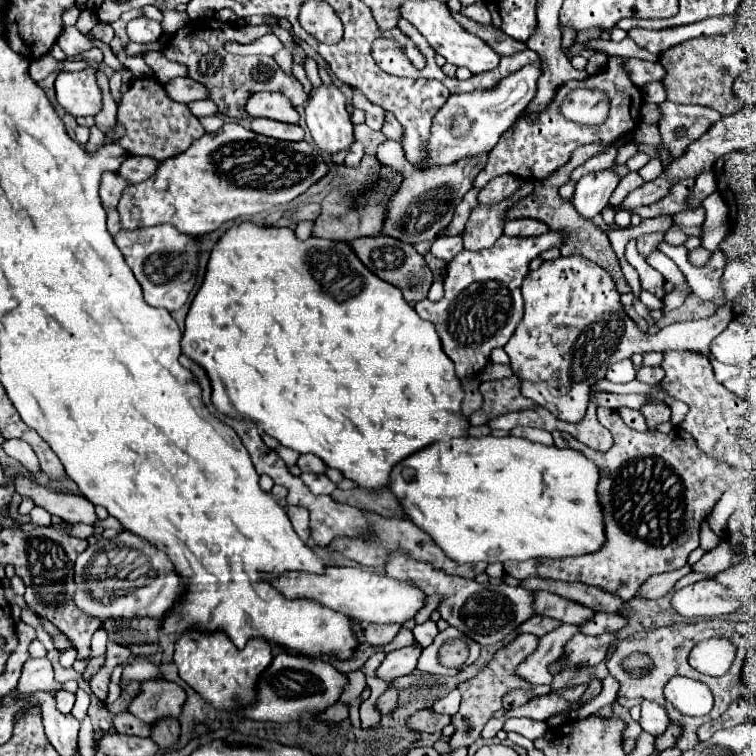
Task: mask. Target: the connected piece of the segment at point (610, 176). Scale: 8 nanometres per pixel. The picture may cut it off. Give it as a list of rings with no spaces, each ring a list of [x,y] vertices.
[[[609,169],[581,177],[577,181],[575,195],[571,197],[571,205],[577,209],[581,217],[593,219],[609,205],[609,197],[617,187],[617,179],[619,177]]]

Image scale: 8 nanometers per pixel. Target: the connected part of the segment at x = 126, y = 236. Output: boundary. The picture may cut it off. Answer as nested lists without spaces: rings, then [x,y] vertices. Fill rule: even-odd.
[[[157,225],[141,227],[141,231],[119,231],[115,235],[115,243],[123,251],[125,261],[143,287],[143,297],[151,307],[163,307],[167,311],[183,307],[195,285],[193,275],[199,257],[197,241],[191,235],[179,233],[173,225]]]

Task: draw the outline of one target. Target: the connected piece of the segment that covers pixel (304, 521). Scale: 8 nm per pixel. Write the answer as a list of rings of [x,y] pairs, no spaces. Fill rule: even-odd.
[[[289,505],[287,509],[287,515],[293,523],[293,529],[295,533],[301,537],[301,541],[305,541],[307,545],[313,545],[313,539],[311,539],[311,531],[309,531],[309,515],[305,513],[305,509],[301,507],[295,507],[295,505]]]

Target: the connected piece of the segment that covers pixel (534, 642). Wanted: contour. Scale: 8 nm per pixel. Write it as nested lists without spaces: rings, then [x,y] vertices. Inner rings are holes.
[[[519,635],[517,639],[509,641],[505,647],[497,649],[493,659],[473,679],[467,679],[467,681],[457,685],[457,689],[463,695],[463,699],[461,699],[461,709],[451,717],[451,725],[455,727],[455,733],[449,739],[451,751],[457,751],[459,747],[469,747],[471,743],[477,741],[477,737],[481,735],[483,725],[493,717],[495,711],[501,709],[503,695],[507,695],[509,691],[515,691],[515,689],[531,687],[529,681],[525,681],[525,679],[521,679],[517,675],[517,665],[523,659],[527,659],[537,649],[537,645],[539,645],[539,637],[535,637],[535,635]]]

